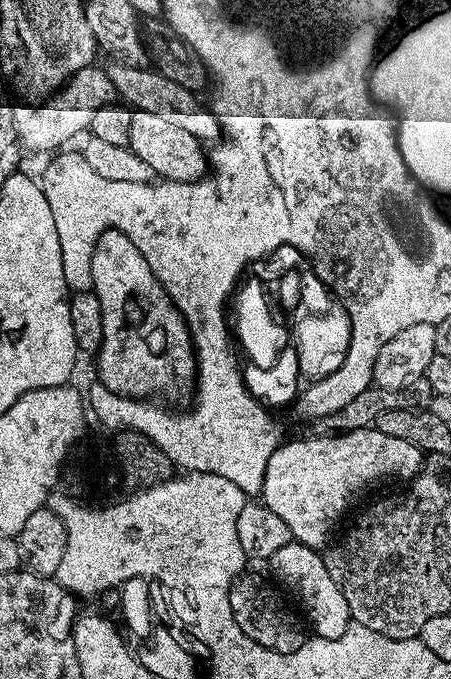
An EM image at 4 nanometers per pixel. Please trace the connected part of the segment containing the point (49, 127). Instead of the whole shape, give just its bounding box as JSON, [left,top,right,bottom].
[12,66,117,153]

